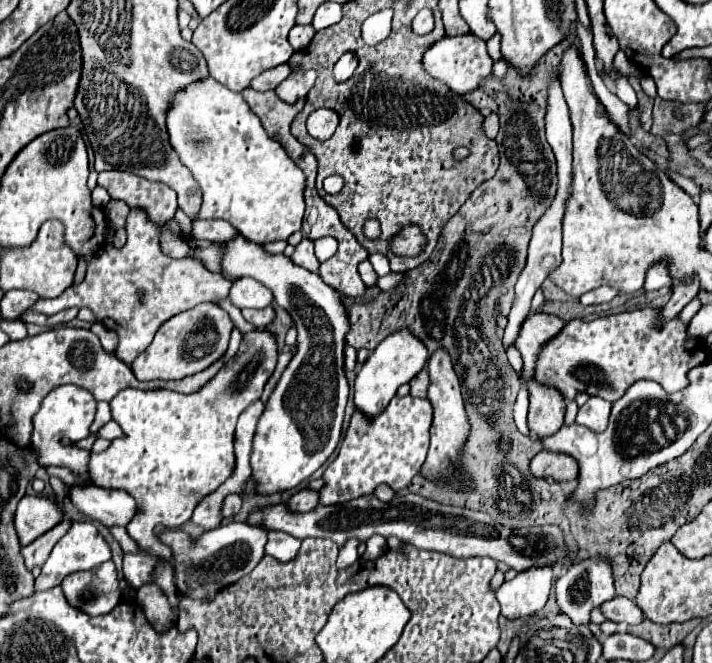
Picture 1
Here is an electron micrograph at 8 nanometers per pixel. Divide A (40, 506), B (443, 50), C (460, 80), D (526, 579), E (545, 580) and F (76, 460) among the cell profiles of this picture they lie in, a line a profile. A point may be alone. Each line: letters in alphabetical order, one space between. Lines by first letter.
A
B C
D E
F

